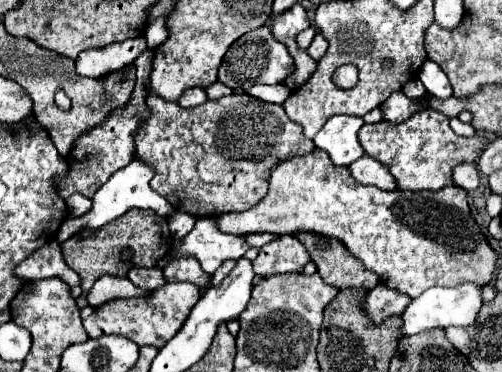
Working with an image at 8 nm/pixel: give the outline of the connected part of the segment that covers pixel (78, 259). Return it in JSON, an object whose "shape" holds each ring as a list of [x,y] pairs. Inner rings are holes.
{"shape":[[[130,210],[130,212],[126,212],[126,216],[120,216],[118,220],[106,224],[106,228],[98,228],[98,232],[82,230],[82,234],[72,236],[70,240],[66,240],[62,244],[62,254],[64,254],[66,264],[80,276],[82,294],[80,294],[80,298],[76,298],[78,308],[88,306],[86,296],[88,296],[92,284],[100,276],[104,276],[104,274],[126,276],[128,270],[136,266],[136,260],[146,260],[146,268],[152,268],[170,250],[172,250],[172,238],[168,234],[168,220],[154,212],[146,212],[146,210]],[[122,248],[130,248],[134,252],[130,262],[120,260]]]}

